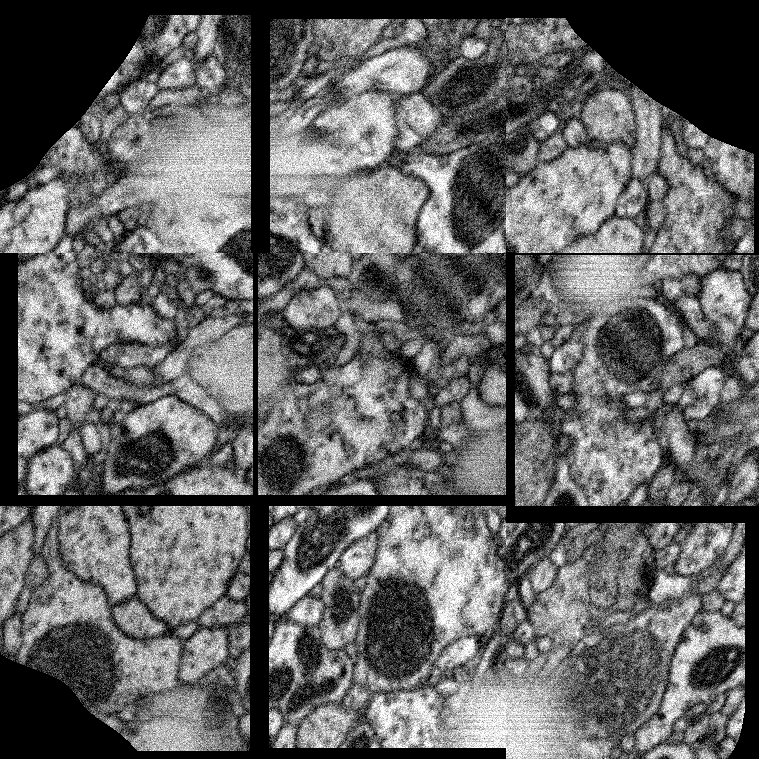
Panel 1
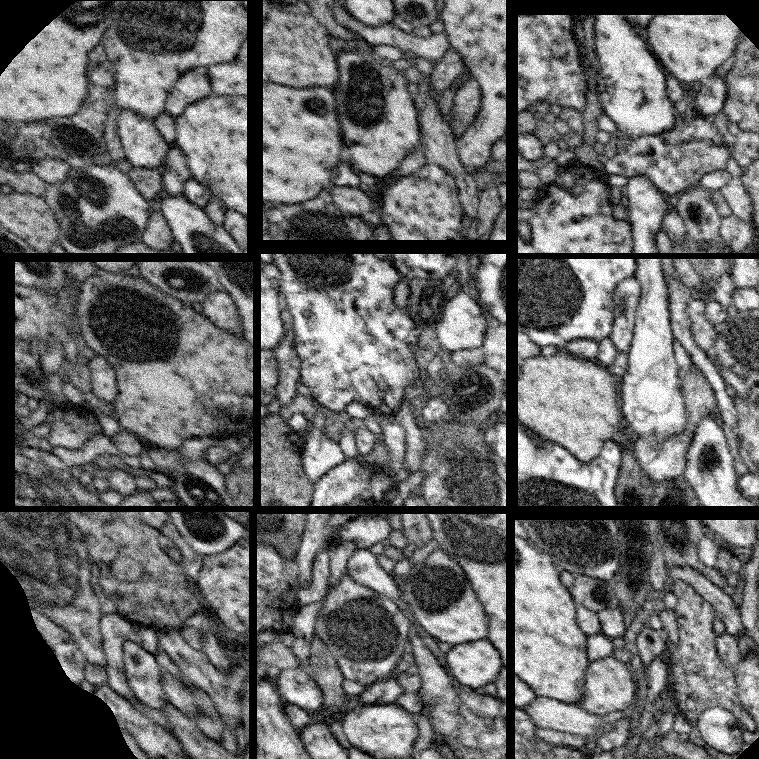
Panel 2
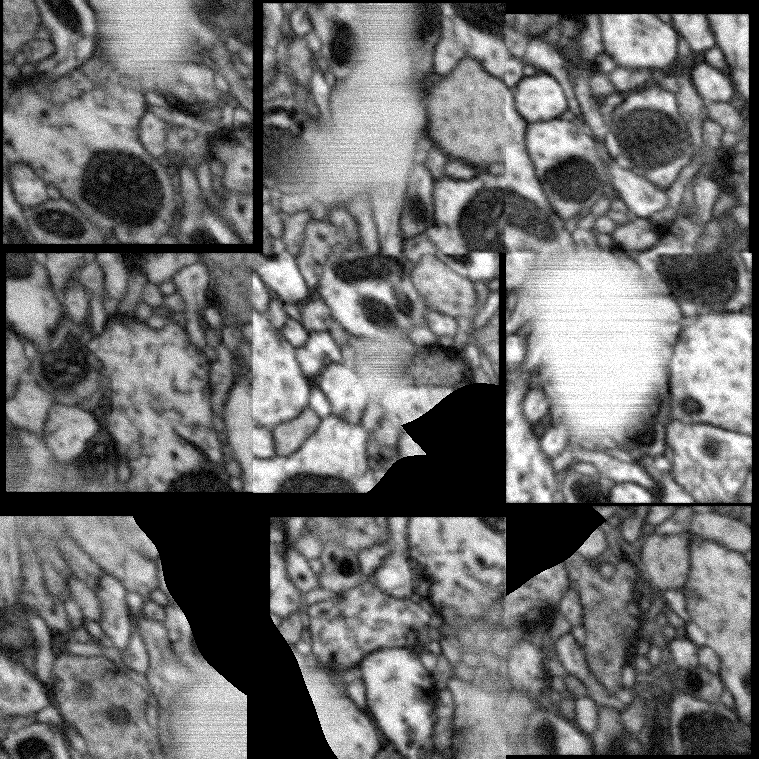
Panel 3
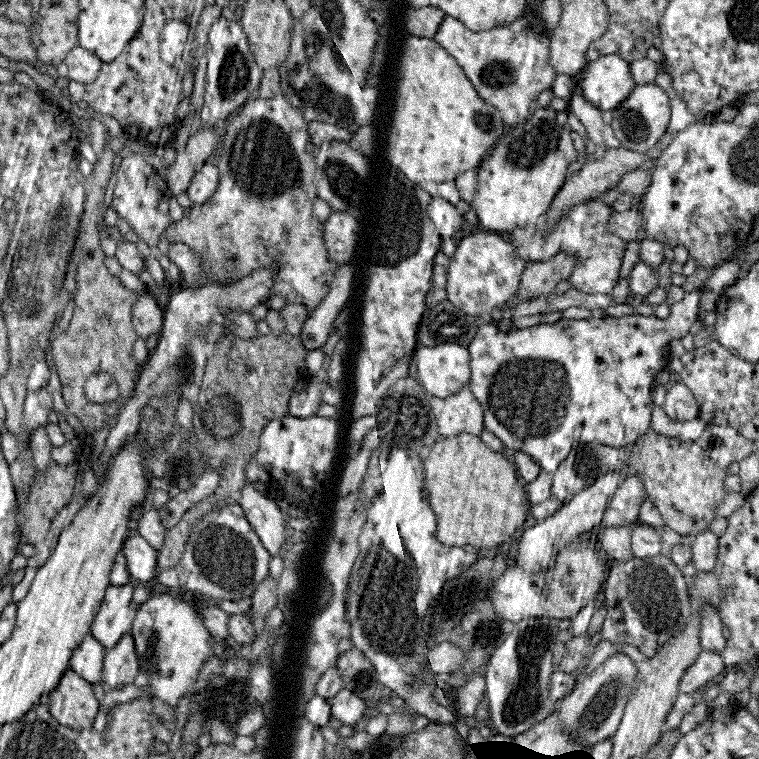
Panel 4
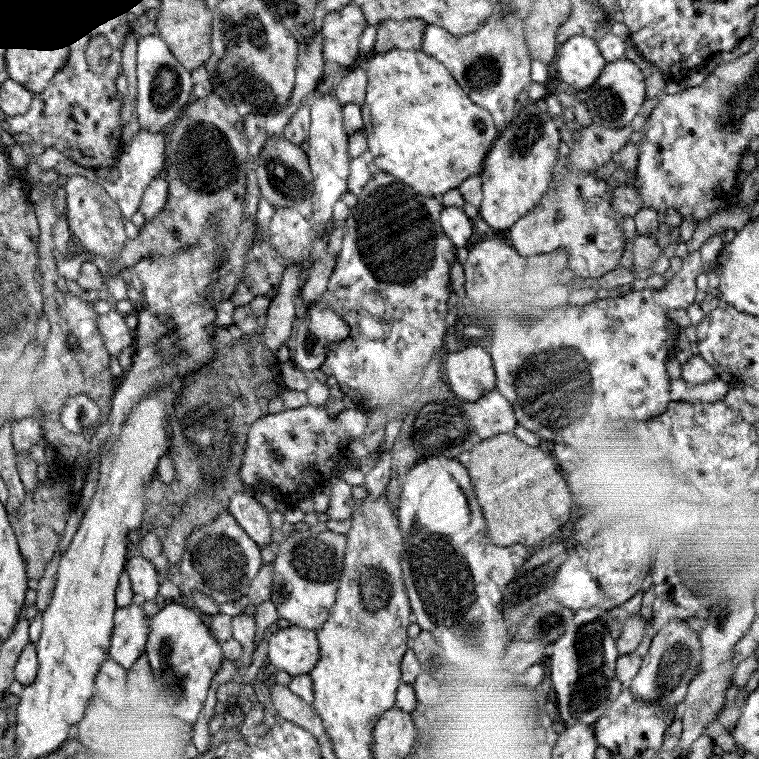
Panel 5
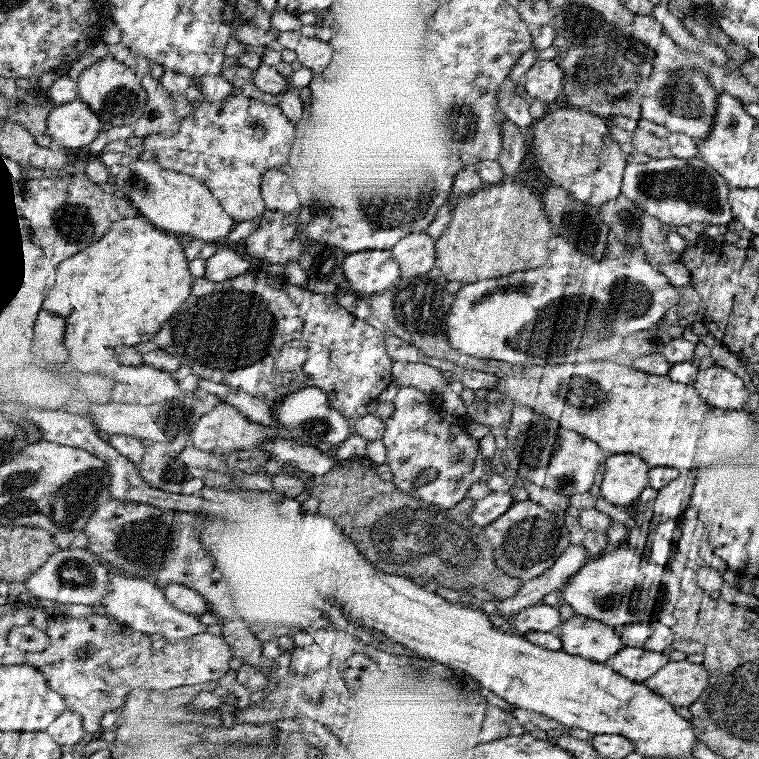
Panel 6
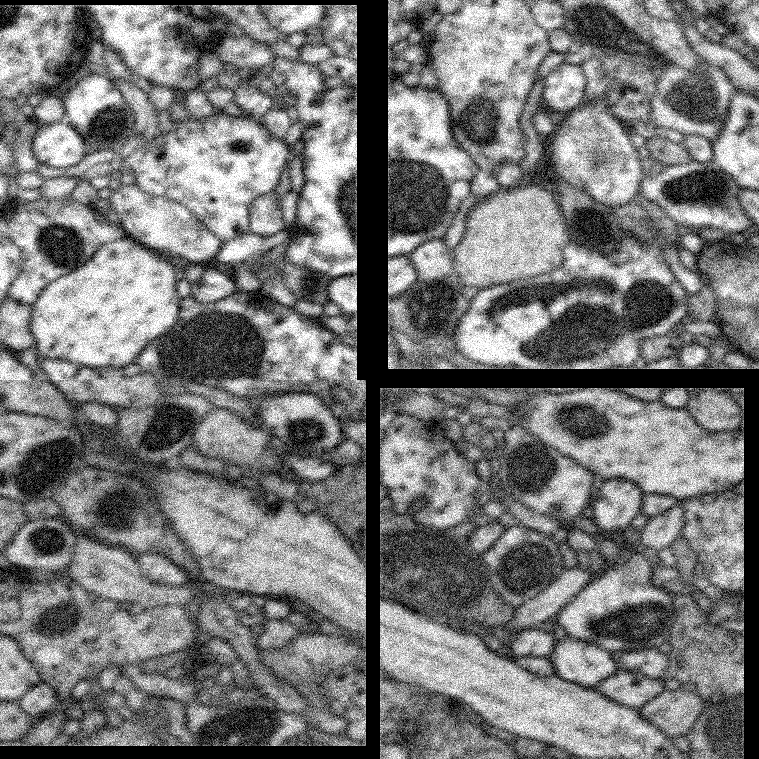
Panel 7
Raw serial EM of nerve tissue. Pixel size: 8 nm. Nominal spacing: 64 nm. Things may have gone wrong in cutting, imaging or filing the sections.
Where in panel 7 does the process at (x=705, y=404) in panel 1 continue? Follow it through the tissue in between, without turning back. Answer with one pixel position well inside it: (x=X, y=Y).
(x=530, y=643)

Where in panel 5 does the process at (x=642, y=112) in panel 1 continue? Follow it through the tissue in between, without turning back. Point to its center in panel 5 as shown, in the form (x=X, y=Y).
(x=288, y=706)

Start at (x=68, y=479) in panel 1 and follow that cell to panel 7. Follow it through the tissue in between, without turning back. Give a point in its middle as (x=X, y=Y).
(x=62, y=147)

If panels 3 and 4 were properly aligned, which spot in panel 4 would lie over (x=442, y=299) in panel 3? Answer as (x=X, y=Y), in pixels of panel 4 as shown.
(x=279, y=28)

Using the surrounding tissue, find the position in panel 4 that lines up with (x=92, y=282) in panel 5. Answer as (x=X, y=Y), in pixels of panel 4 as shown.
(x=127, y=258)

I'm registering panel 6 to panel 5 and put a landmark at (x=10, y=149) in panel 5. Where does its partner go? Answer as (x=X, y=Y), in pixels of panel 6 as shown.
(x=118, y=737)

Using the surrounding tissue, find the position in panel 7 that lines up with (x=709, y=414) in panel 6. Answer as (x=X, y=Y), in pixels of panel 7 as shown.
(x=704, y=440)

